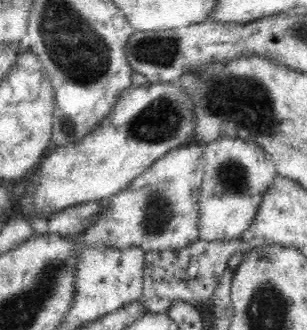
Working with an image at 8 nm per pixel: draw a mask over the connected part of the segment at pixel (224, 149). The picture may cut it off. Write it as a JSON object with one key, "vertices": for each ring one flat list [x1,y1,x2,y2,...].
{"vertices":[[226,137,203,145,203,182,197,224,199,238,209,243,228,243,240,239,248,226,252,226,264,193,277,176,276,165,272,157,252,141]]}

